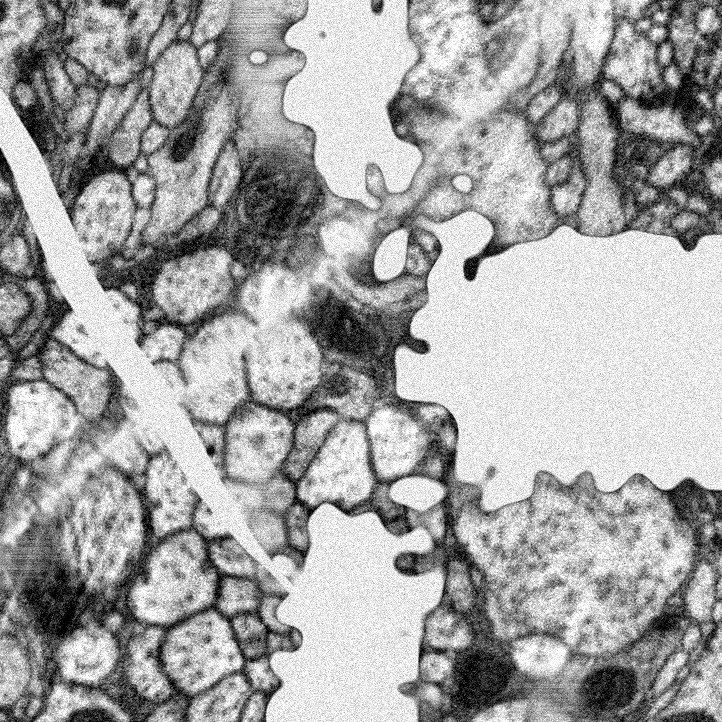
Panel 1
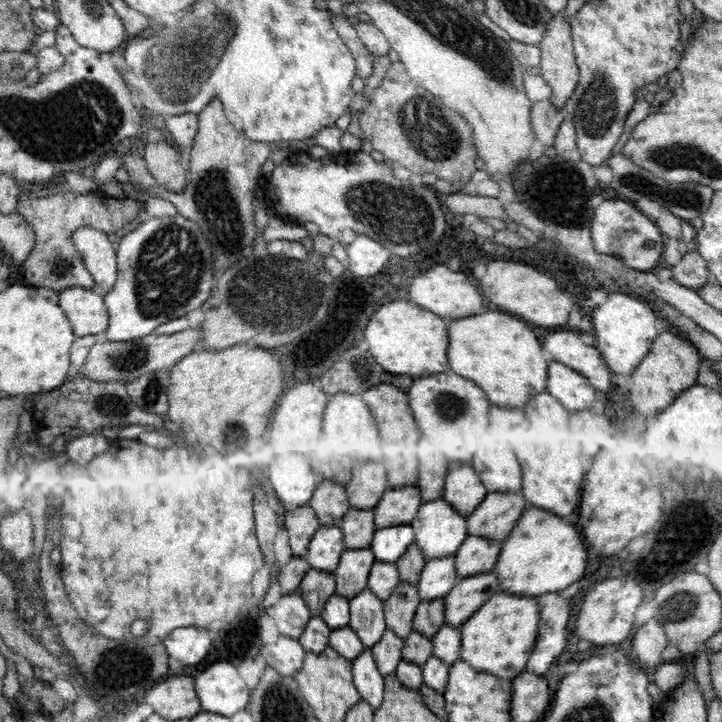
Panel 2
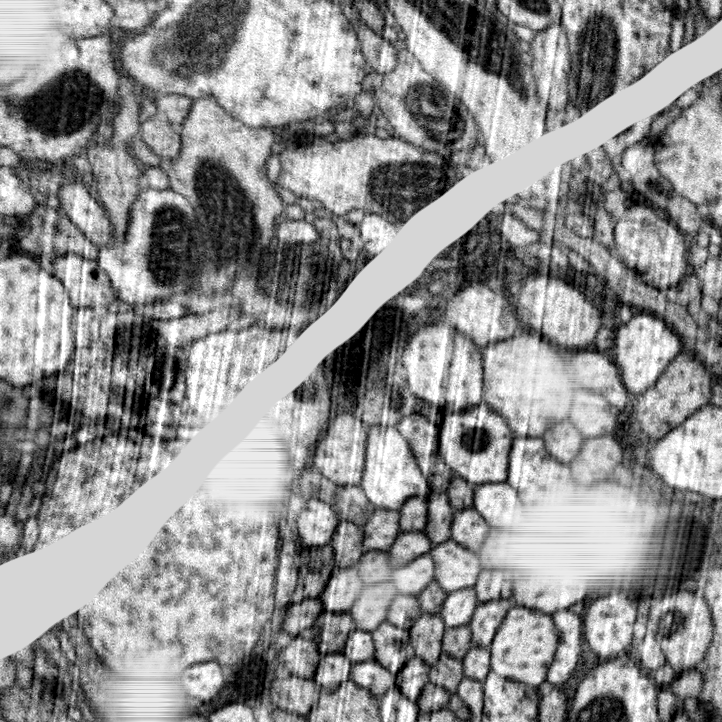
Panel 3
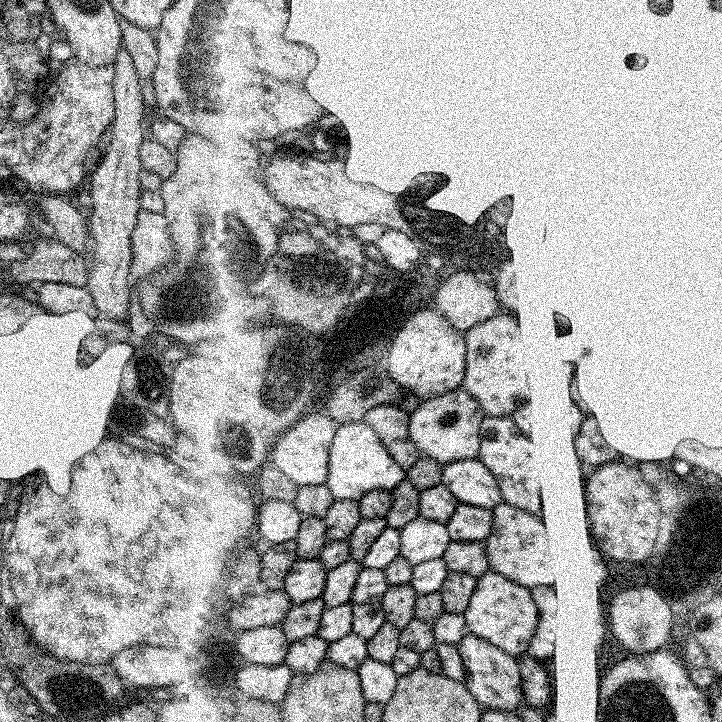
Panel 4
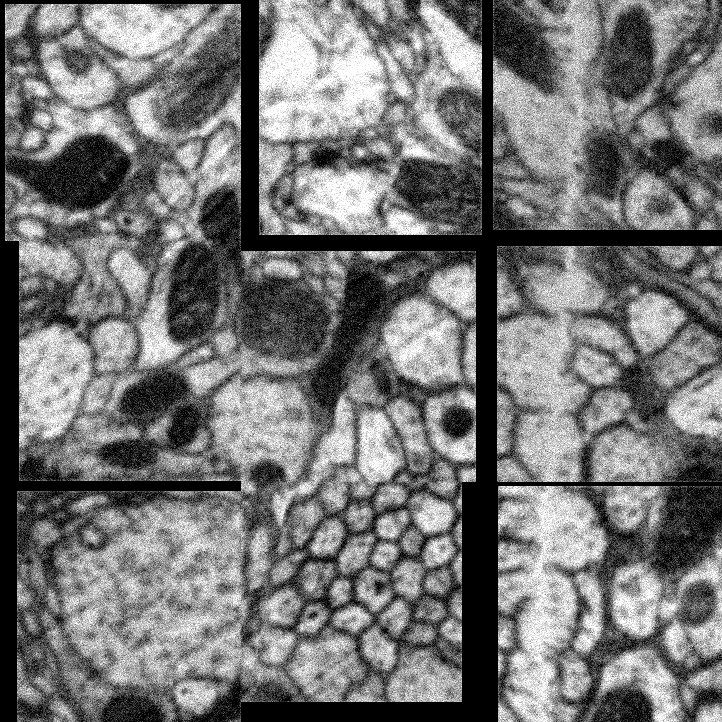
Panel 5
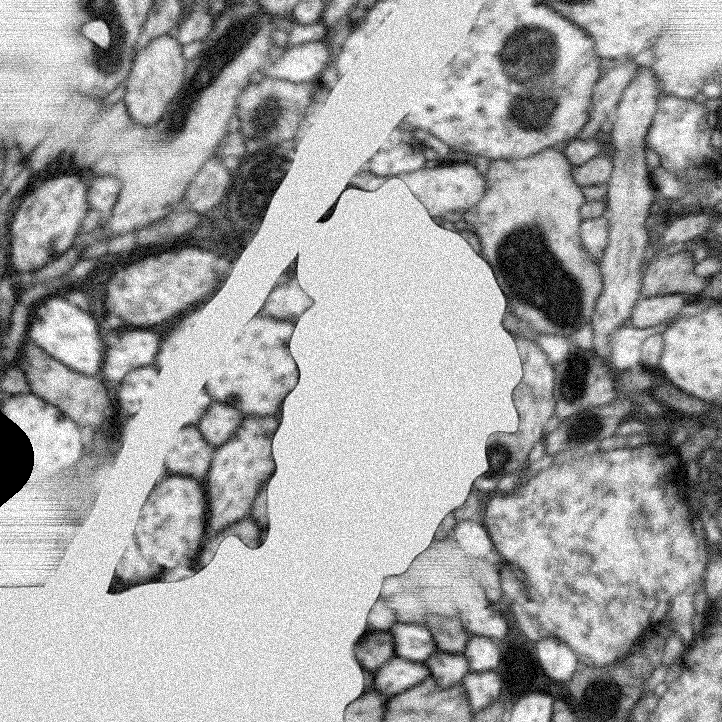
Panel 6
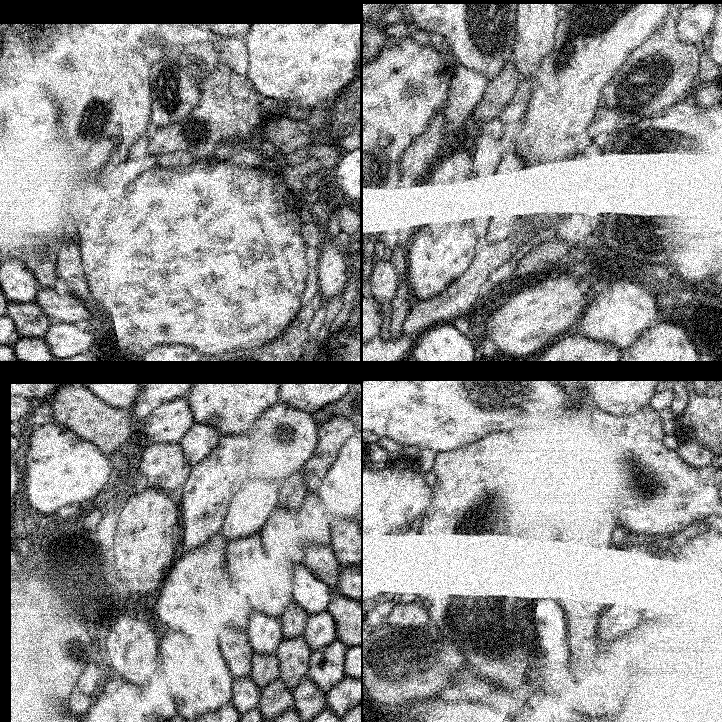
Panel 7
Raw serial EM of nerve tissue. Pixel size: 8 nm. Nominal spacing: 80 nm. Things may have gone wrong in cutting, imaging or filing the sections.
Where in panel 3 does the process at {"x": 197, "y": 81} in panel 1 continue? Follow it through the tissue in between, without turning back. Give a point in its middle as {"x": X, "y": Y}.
{"x": 551, "y": 51}

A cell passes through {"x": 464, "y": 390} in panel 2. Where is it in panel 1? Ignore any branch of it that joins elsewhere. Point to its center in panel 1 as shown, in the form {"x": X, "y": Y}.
{"x": 256, "y": 440}

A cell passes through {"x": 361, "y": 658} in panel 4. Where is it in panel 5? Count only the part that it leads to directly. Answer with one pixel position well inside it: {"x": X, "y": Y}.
{"x": 352, "y": 618}

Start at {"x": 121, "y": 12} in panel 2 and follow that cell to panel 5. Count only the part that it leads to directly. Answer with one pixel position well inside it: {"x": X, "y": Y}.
{"x": 134, "y": 71}

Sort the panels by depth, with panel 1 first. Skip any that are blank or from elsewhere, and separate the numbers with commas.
1, 6, 4, 7, 3, 5, 2

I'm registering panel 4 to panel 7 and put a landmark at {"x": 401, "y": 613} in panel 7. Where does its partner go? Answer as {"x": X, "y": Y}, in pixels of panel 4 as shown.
{"x": 305, "y": 237}

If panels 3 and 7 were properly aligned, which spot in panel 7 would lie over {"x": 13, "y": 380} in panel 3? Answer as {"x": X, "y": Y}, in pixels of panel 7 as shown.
{"x": 313, "y": 98}

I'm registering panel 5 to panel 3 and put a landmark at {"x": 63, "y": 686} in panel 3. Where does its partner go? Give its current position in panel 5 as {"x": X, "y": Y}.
{"x": 49, "y": 692}

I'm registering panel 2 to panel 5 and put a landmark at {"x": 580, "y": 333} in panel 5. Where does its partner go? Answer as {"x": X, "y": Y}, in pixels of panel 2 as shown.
{"x": 553, "y": 350}

